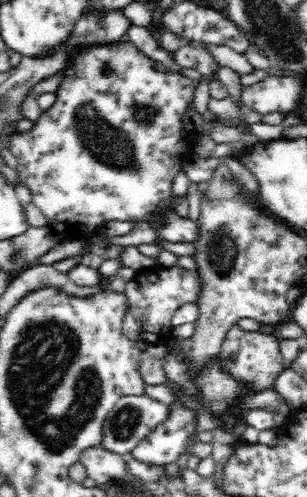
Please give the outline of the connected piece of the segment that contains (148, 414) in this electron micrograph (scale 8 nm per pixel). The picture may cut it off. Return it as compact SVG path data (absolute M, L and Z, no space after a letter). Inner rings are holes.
M146 393L120 397L115 406L107 412L107 418L101 428L100 446L119 455L131 454L138 443L144 440L166 415L166 404L152 399Z

